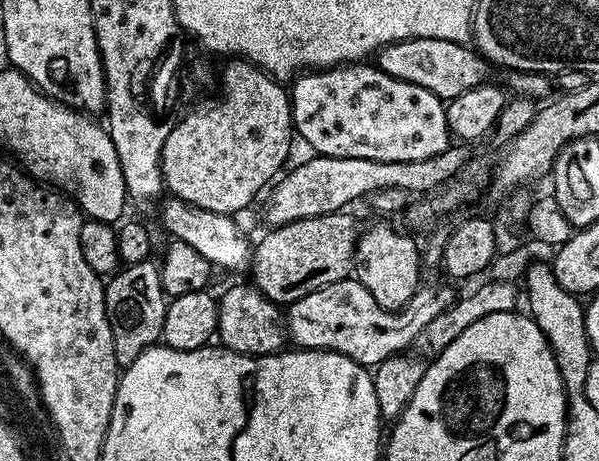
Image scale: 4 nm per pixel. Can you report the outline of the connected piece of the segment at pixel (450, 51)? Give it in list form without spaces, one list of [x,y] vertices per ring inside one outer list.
[[[411,38],[391,42],[389,46],[383,46],[378,51],[374,62],[382,72],[398,80],[406,80],[406,84],[418,84],[418,88],[426,88],[434,92],[434,96],[445,100],[457,98],[462,96],[462,92],[470,92],[472,88],[485,85],[491,79],[488,77],[493,70],[488,59],[471,45],[433,38]]]

